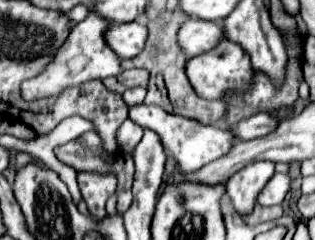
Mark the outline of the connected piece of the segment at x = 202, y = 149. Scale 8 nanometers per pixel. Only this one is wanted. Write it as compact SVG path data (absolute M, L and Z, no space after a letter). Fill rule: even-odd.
M147 104L131 106L129 108L129 118L135 124L139 124L141 128L151 128L153 132L157 132L161 142L163 142L163 148L175 158L177 170L185 172L185 174L195 172L197 168L209 164L211 160L217 160L219 156L229 152L229 148L235 142L235 138L229 136L229 132L223 130L221 126L217 126L217 124L201 124L201 122L189 120L185 116L173 116L173 114L169 114L169 112L165 112L163 108L157 108L157 106L147 106Z

